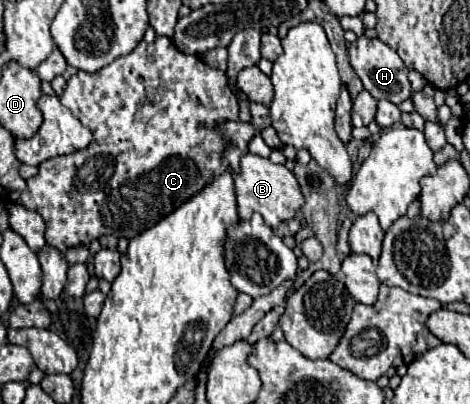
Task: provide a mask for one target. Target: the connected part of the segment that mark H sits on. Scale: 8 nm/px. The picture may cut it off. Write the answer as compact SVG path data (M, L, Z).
M361 36L357 38L357 42L353 42L349 46L349 56L351 56L351 66L357 72L357 76L363 82L363 88L375 98L387 98L393 104L401 104L403 100L407 100L411 96L411 84L407 80L407 66L403 64L403 60L399 58L399 54L395 50L391 50L385 42L381 42L379 38L367 38Z

